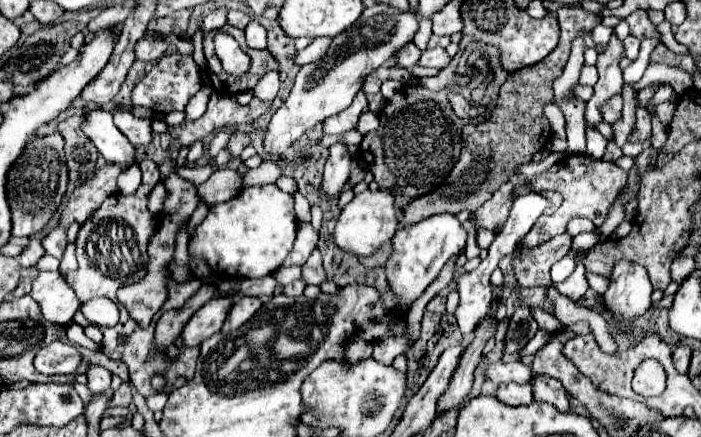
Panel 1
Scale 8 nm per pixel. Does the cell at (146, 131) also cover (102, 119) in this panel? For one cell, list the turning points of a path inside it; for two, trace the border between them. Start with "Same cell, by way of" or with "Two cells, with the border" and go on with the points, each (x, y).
Two cells, with the border (113, 111), (114, 124), (116, 124), (120, 132), (126, 136), (136, 150)

